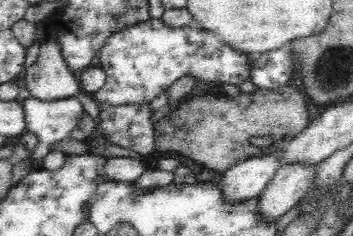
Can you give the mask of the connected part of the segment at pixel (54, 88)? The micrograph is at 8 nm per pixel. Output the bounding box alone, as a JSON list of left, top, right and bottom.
[24,22,80,102]

